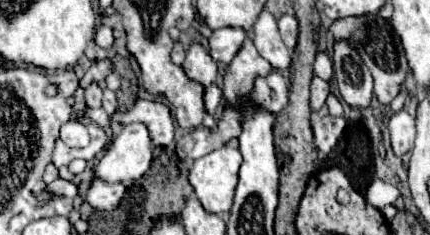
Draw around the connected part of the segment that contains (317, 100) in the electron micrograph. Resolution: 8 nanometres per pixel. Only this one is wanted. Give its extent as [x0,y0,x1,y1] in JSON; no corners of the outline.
[309,77,329,113]

